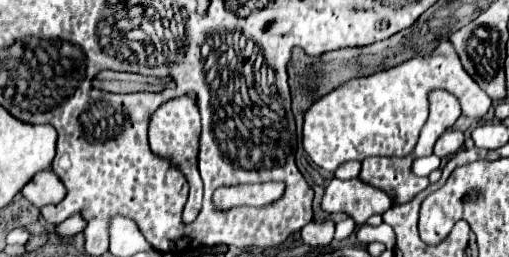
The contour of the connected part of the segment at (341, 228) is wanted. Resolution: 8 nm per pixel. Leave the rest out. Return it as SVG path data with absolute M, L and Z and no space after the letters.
M343 213L330 214L326 220L331 220L335 223L334 238L337 240L343 240L349 237L356 229L353 219Z

